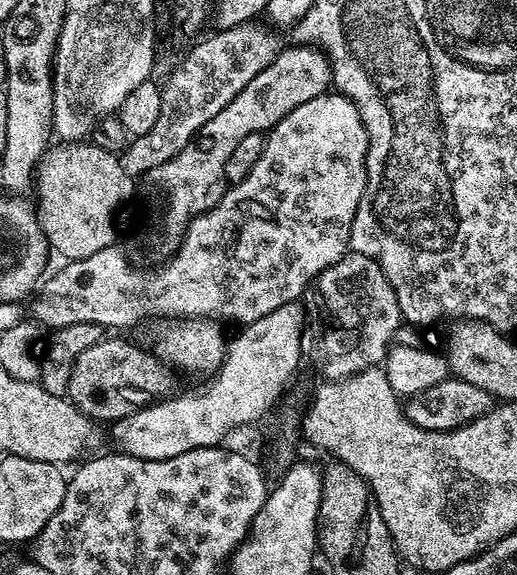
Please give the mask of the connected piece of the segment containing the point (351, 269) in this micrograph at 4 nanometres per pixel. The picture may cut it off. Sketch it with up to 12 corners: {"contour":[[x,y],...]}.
{"contour":[[351,250],[306,308],[329,381],[383,365],[402,325],[380,263]]}

